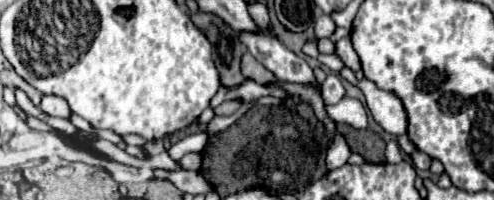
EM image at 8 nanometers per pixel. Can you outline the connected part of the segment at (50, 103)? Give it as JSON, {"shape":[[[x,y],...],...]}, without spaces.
{"shape":[[[43,95],[43,101],[41,101],[39,109],[47,115],[55,115],[55,117],[61,117],[61,119],[71,119],[71,109],[67,107],[67,101],[61,99],[61,97]]]}

